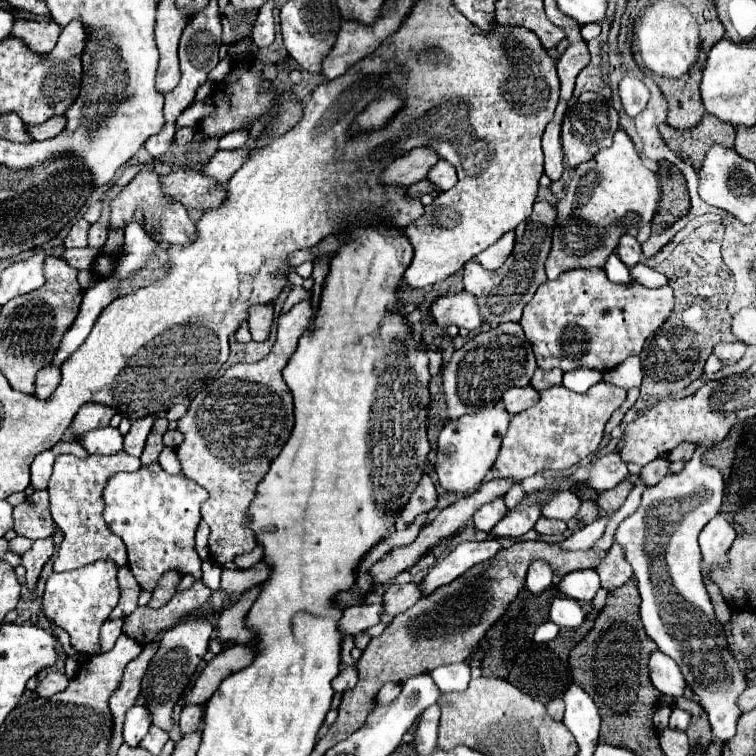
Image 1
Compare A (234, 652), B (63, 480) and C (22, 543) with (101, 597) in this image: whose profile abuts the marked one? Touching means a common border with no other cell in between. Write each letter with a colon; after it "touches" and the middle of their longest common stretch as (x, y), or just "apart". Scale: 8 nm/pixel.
A: apart
B: touches (87, 564)
C: apart

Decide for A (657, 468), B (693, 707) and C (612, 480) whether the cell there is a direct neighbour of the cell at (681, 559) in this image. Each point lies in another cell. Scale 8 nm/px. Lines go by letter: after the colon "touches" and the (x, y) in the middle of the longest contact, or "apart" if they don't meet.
A: touches (658, 481)
B: touches (699, 704)
C: apart

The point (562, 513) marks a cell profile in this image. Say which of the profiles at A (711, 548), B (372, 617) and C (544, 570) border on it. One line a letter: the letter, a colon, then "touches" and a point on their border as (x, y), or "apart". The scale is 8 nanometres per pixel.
A: apart
B: apart
C: apart

